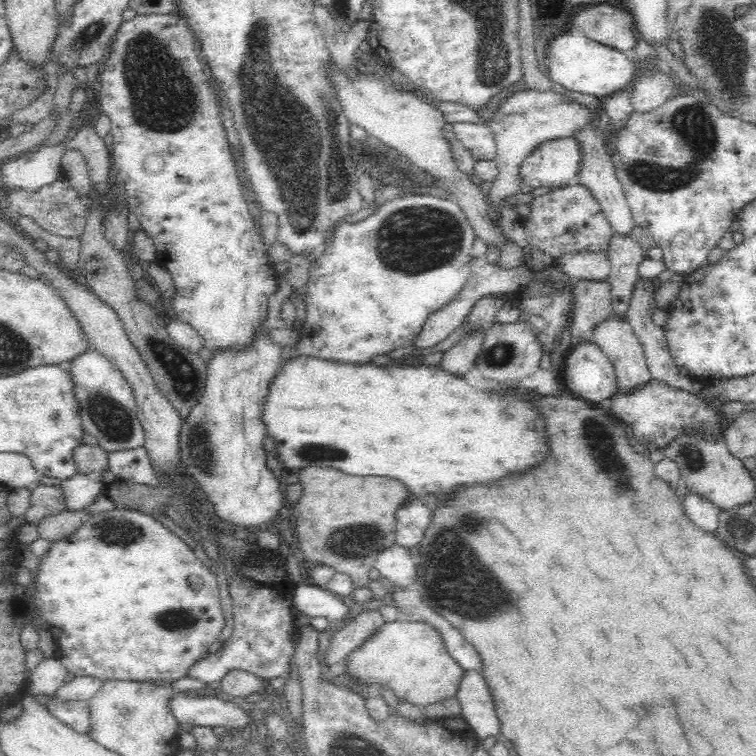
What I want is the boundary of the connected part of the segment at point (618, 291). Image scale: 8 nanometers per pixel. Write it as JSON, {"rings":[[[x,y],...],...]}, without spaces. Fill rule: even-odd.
{"rings":[[[613,234],[607,251],[611,260],[611,271],[607,280],[610,295],[608,319],[626,323],[636,285],[639,281],[637,266],[645,250],[634,240],[620,234]]]}

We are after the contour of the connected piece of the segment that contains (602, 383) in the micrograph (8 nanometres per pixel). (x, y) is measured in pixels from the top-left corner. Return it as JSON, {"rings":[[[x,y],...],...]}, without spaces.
{"rings":[[[578,343],[566,353],[564,362],[568,395],[597,407],[602,400],[617,394],[614,365],[597,344]]]}

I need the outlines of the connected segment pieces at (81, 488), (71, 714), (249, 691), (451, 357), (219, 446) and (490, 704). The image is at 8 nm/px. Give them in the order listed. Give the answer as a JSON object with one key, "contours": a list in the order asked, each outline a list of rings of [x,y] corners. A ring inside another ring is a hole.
{"contours":[[[[81,473],[61,482],[66,509],[84,515],[86,508],[94,504],[104,490],[103,485],[103,482],[91,480]]],[[[49,698],[43,700],[43,703],[45,703],[47,710],[57,720],[60,720],[60,723],[67,724],[81,735],[89,736],[92,722],[89,701],[69,700],[62,702]]],[[[243,670],[229,672],[219,684],[219,688],[232,697],[245,697],[251,699],[260,696],[264,688],[268,688],[269,681],[261,676]]],[[[484,333],[460,338],[451,348],[442,352],[438,366],[455,375],[465,375],[474,368],[474,359],[480,350]]],[[[264,332],[260,333],[255,340],[255,346],[250,351],[244,352],[242,355],[226,355],[226,354],[215,354],[214,358],[210,360],[207,365],[209,368],[208,382],[206,383],[206,390],[198,403],[198,406],[194,408],[192,414],[183,421],[182,432],[180,432],[180,449],[182,449],[182,457],[184,457],[184,465],[186,470],[192,475],[192,478],[196,479],[200,486],[204,489],[208,499],[214,505],[215,511],[218,517],[225,519],[229,523],[236,525],[243,525],[244,527],[254,527],[257,525],[265,526],[266,522],[271,518],[276,517],[281,511],[284,511],[284,499],[286,499],[286,489],[282,488],[280,483],[278,472],[272,471],[268,467],[268,453],[264,448],[264,438],[269,436],[267,421],[264,420],[264,415],[267,412],[267,402],[271,396],[271,388],[275,383],[276,376],[279,375],[280,358],[282,354],[282,346],[274,342],[268,341],[264,337]]],[[[465,671],[465,677],[457,692],[462,716],[471,721],[480,741],[501,732],[501,722],[488,681],[476,672]]]]}

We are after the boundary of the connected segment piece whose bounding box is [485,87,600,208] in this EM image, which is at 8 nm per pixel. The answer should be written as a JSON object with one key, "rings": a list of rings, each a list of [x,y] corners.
{"rings":[[[525,88],[514,93],[495,112],[488,127],[495,132],[496,144],[498,144],[495,161],[499,166],[498,176],[492,181],[485,198],[488,198],[496,206],[504,206],[504,198],[510,198],[518,193],[522,184],[520,173],[524,160],[531,152],[545,140],[554,140],[566,136],[575,136],[577,132],[592,127],[592,120],[596,118],[596,108],[599,102],[593,104],[580,104],[564,96],[556,94],[552,90],[537,90]]]}

